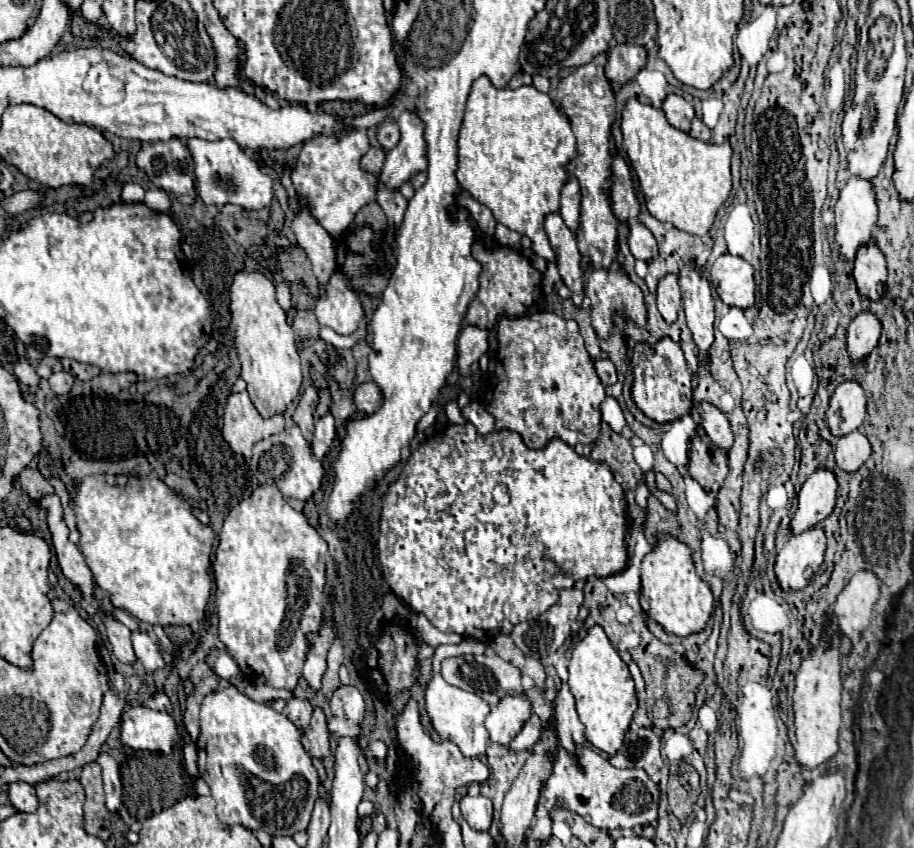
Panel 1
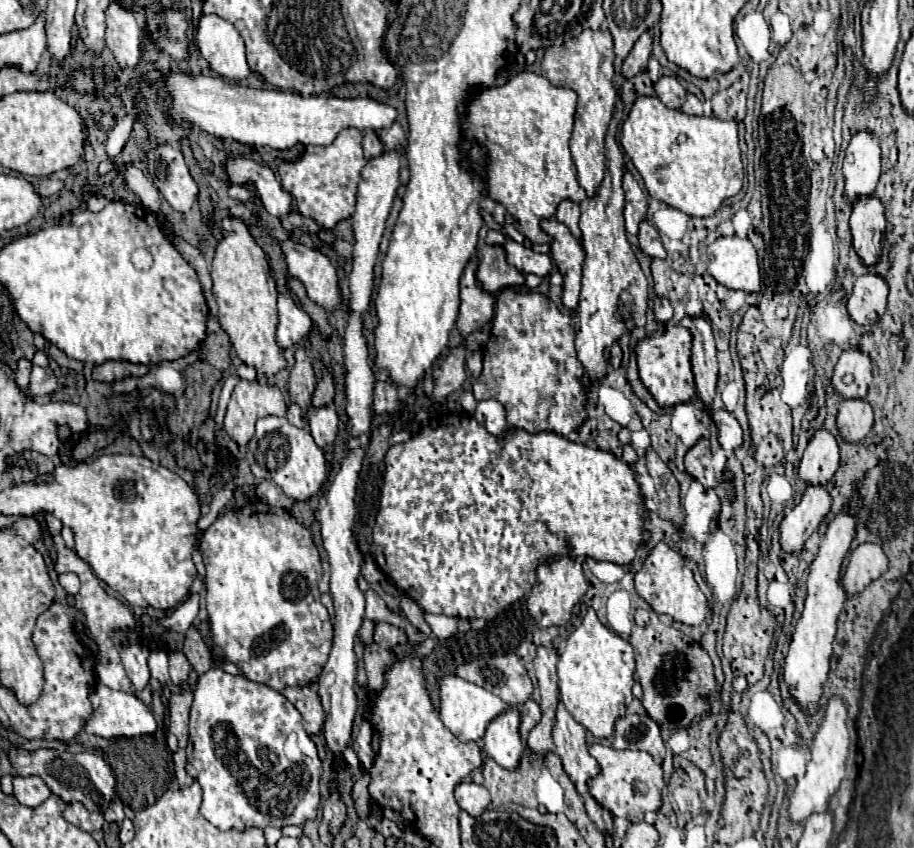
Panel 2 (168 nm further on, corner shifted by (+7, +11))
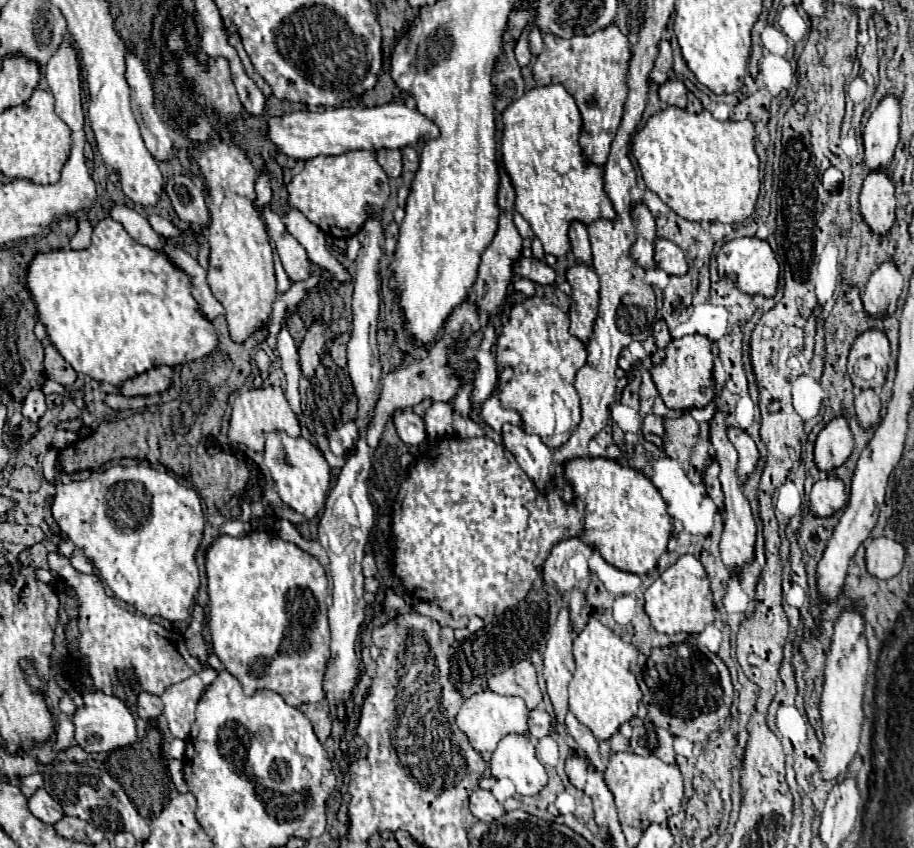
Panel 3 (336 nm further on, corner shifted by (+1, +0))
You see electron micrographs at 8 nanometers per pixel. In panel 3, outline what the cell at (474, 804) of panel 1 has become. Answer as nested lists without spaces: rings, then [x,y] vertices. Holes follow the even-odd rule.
[[[478,788],[470,796],[470,812],[474,818],[482,822],[494,822],[504,814],[504,808],[488,790]]]

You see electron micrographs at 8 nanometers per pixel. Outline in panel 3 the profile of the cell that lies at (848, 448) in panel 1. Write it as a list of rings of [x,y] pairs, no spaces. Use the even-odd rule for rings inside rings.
[[[862,390],[854,400],[858,424],[868,430],[880,422],[880,398],[874,390]]]

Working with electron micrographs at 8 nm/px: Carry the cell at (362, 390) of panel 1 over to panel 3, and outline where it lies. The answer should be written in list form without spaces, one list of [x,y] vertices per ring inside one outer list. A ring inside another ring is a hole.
[[[402,408],[396,410],[392,414],[392,422],[396,426],[398,436],[402,438],[404,444],[412,446],[412,444],[420,444],[426,440],[426,430],[424,430],[424,422],[418,414],[414,414],[410,408]]]

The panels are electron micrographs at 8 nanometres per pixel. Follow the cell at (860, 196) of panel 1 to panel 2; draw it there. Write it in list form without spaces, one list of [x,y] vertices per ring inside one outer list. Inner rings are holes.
[[[864,129],[858,131],[844,157],[844,177],[846,177],[846,197],[850,201],[856,201],[860,195],[872,195],[876,189],[876,183],[880,179],[880,159],[882,149],[878,143],[878,137]]]

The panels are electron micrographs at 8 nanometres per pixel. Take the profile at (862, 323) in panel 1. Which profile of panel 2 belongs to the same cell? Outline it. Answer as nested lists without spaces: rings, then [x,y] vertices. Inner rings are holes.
[[[864,273],[854,283],[854,293],[848,299],[848,313],[860,325],[874,325],[878,313],[886,311],[886,299],[886,279],[876,273]]]

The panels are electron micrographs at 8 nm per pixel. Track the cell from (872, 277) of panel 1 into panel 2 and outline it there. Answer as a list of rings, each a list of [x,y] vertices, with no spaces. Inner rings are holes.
[[[862,195],[854,201],[850,213],[850,229],[856,253],[866,265],[876,265],[882,255],[882,237],[886,229],[884,205],[874,195]]]

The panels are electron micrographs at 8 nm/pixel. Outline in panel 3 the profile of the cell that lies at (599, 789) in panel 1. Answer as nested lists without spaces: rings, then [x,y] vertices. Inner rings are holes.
[[[624,752],[624,754],[614,754],[608,760],[606,766],[606,784],[612,794],[616,794],[618,802],[618,818],[622,826],[634,826],[638,830],[646,830],[650,824],[664,824],[670,816],[678,814],[680,802],[684,796],[684,780],[676,764],[664,764],[656,756],[638,756],[634,752]]]

